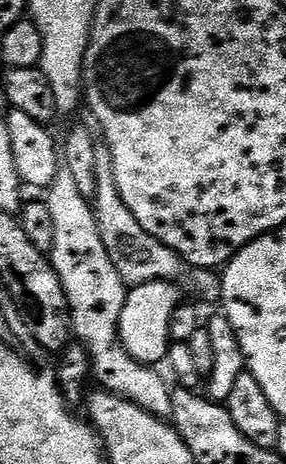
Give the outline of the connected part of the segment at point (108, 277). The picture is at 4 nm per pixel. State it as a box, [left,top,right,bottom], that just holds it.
[45,157,170,418]

